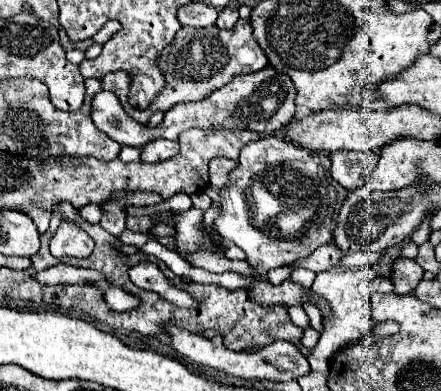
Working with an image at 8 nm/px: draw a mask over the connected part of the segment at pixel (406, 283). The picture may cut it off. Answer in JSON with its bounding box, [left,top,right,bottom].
[393,257,423,295]

